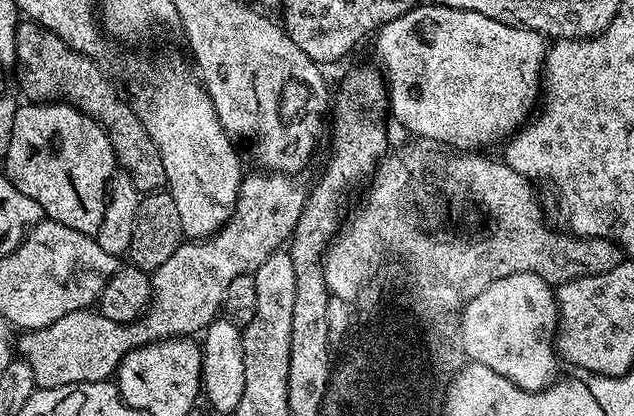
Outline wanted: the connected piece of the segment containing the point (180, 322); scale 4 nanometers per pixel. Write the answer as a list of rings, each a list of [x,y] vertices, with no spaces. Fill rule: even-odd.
[[[257,172],[251,177],[250,174],[243,176],[234,213],[214,236],[187,240],[175,251],[172,259],[167,259],[161,267],[154,270],[150,279],[150,285],[154,289],[150,308],[137,321],[121,325],[112,319],[104,319],[102,313],[81,309],[72,311],[72,315],[64,315],[64,319],[56,319],[56,323],[43,329],[23,332],[17,338],[16,345],[21,356],[30,362],[35,386],[39,389],[55,389],[76,383],[105,381],[117,374],[118,365],[124,359],[124,355],[128,355],[133,349],[138,349],[141,345],[151,345],[153,341],[165,341],[168,337],[198,335],[206,330],[219,316],[222,300],[232,279],[245,273],[252,275],[258,270],[260,263],[268,259],[268,255],[279,252],[289,242],[306,206],[308,189],[307,186],[302,186],[298,179],[284,173]]]

